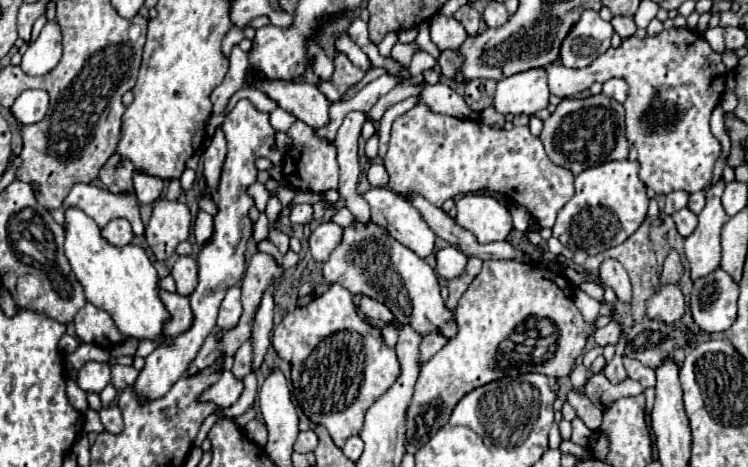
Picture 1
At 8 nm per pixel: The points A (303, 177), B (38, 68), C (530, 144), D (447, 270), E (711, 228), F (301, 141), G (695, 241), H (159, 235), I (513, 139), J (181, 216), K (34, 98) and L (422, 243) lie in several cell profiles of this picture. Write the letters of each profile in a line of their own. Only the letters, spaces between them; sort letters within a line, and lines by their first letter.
A F
B
C I
D
E G
H J
K
L

